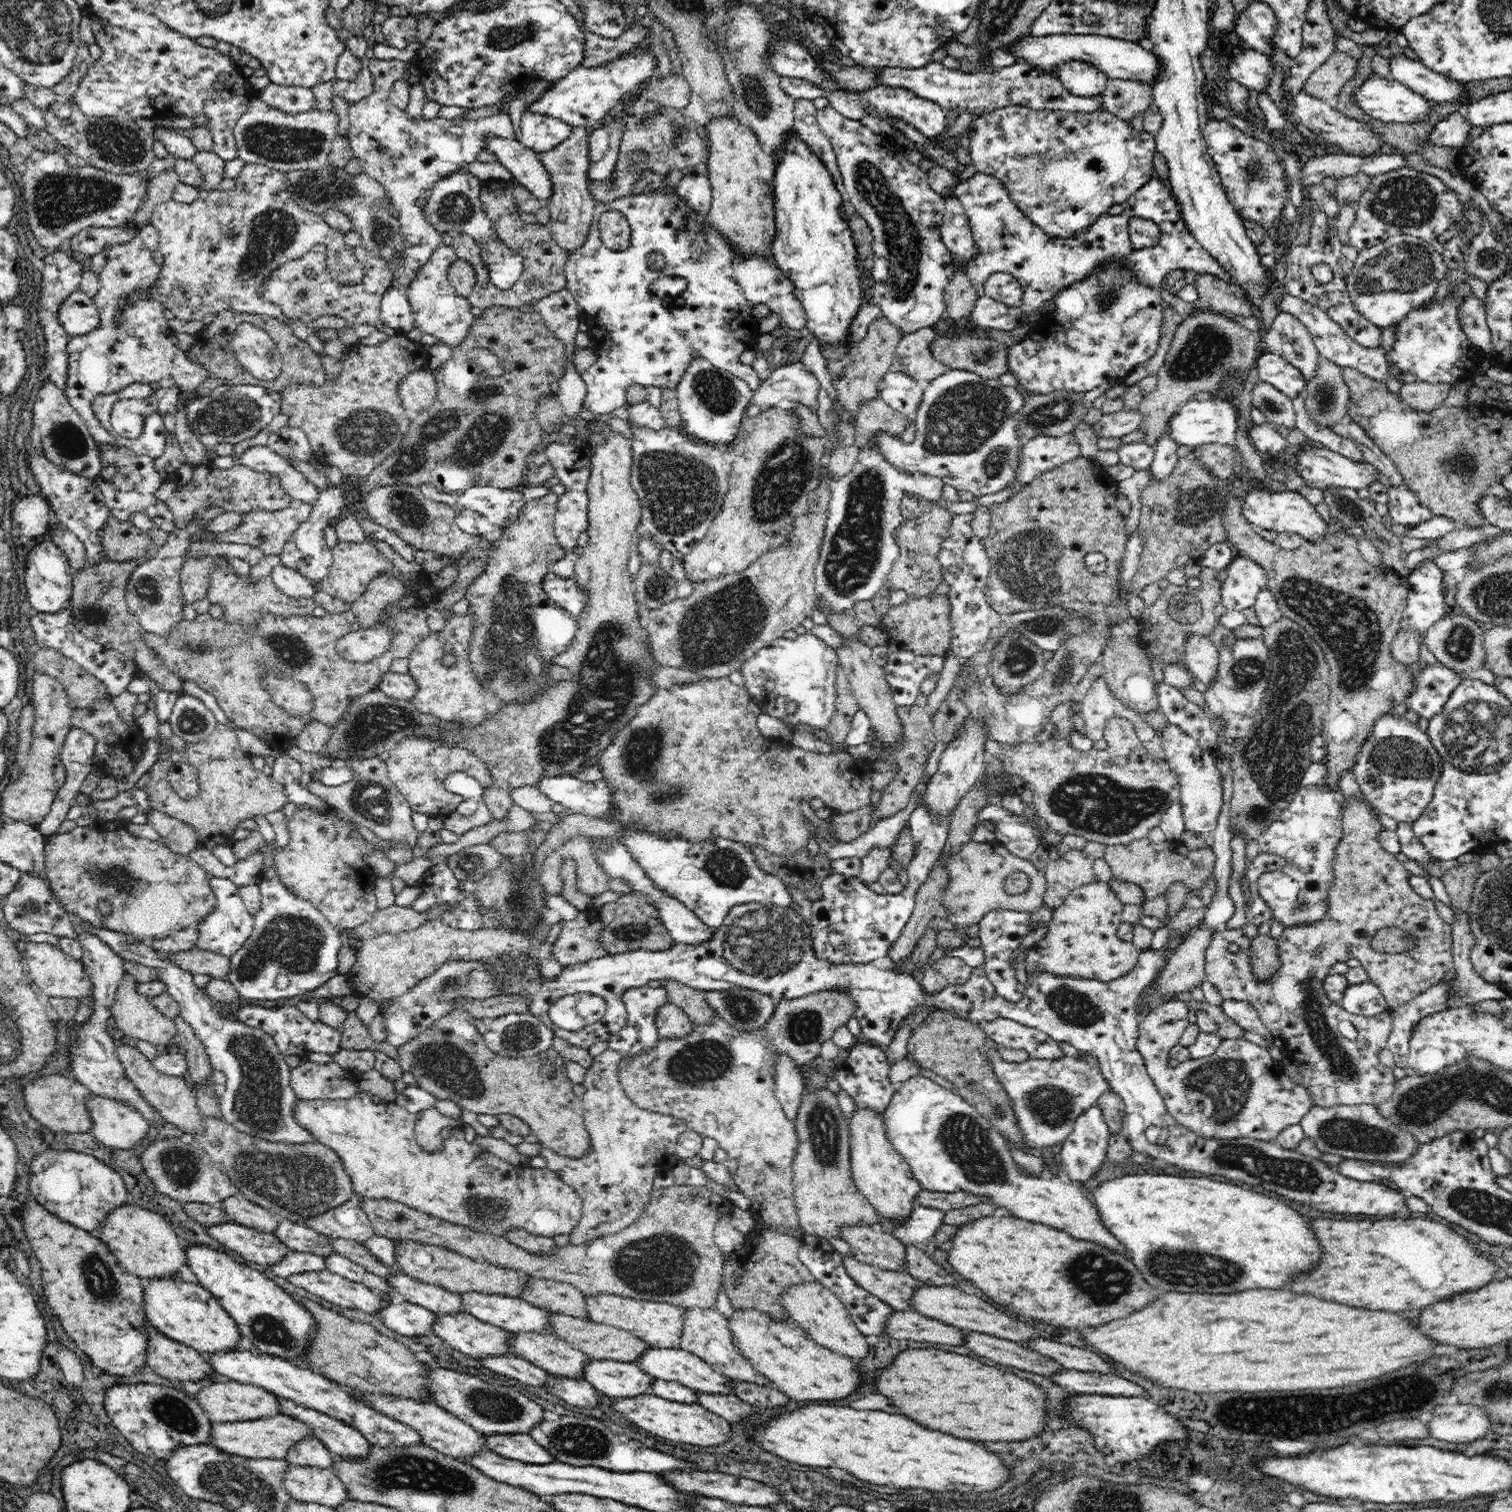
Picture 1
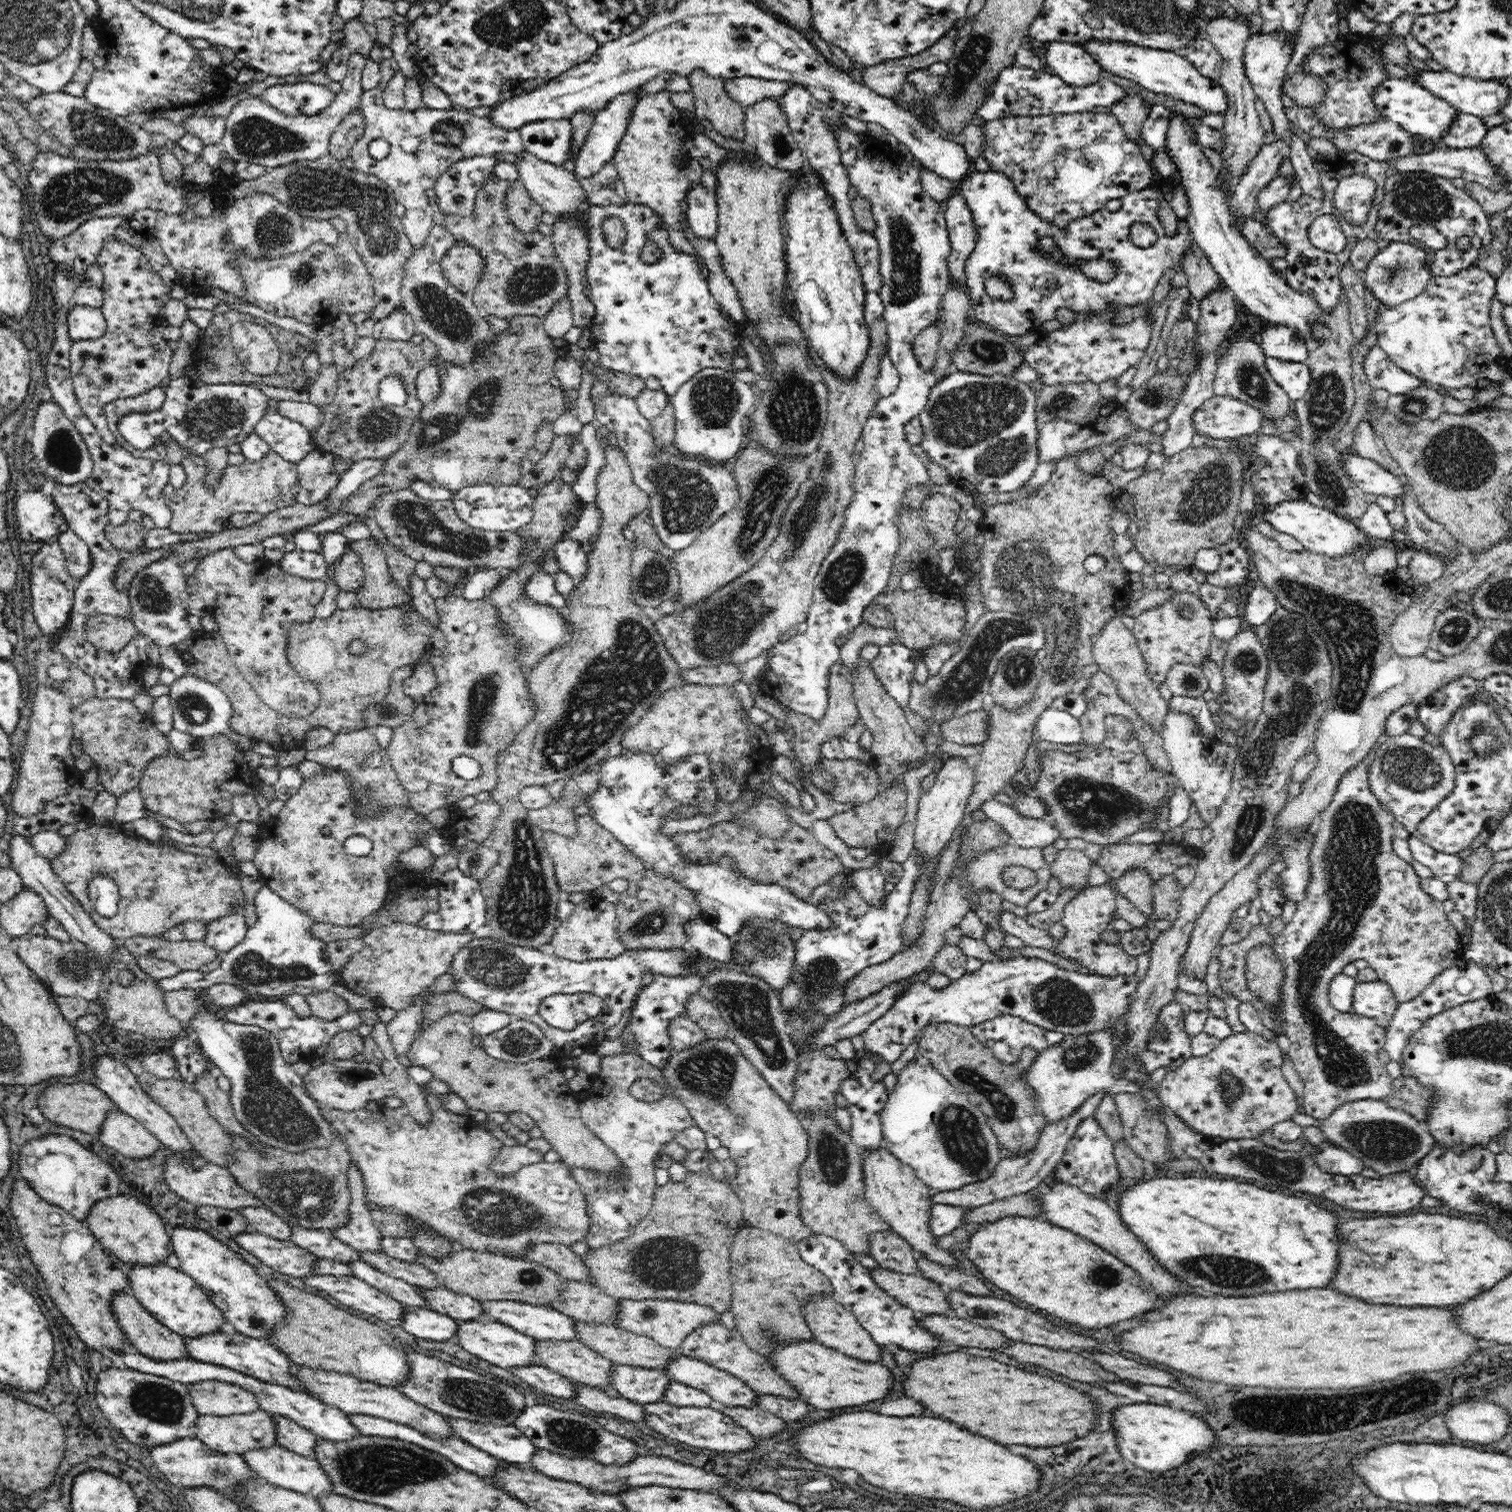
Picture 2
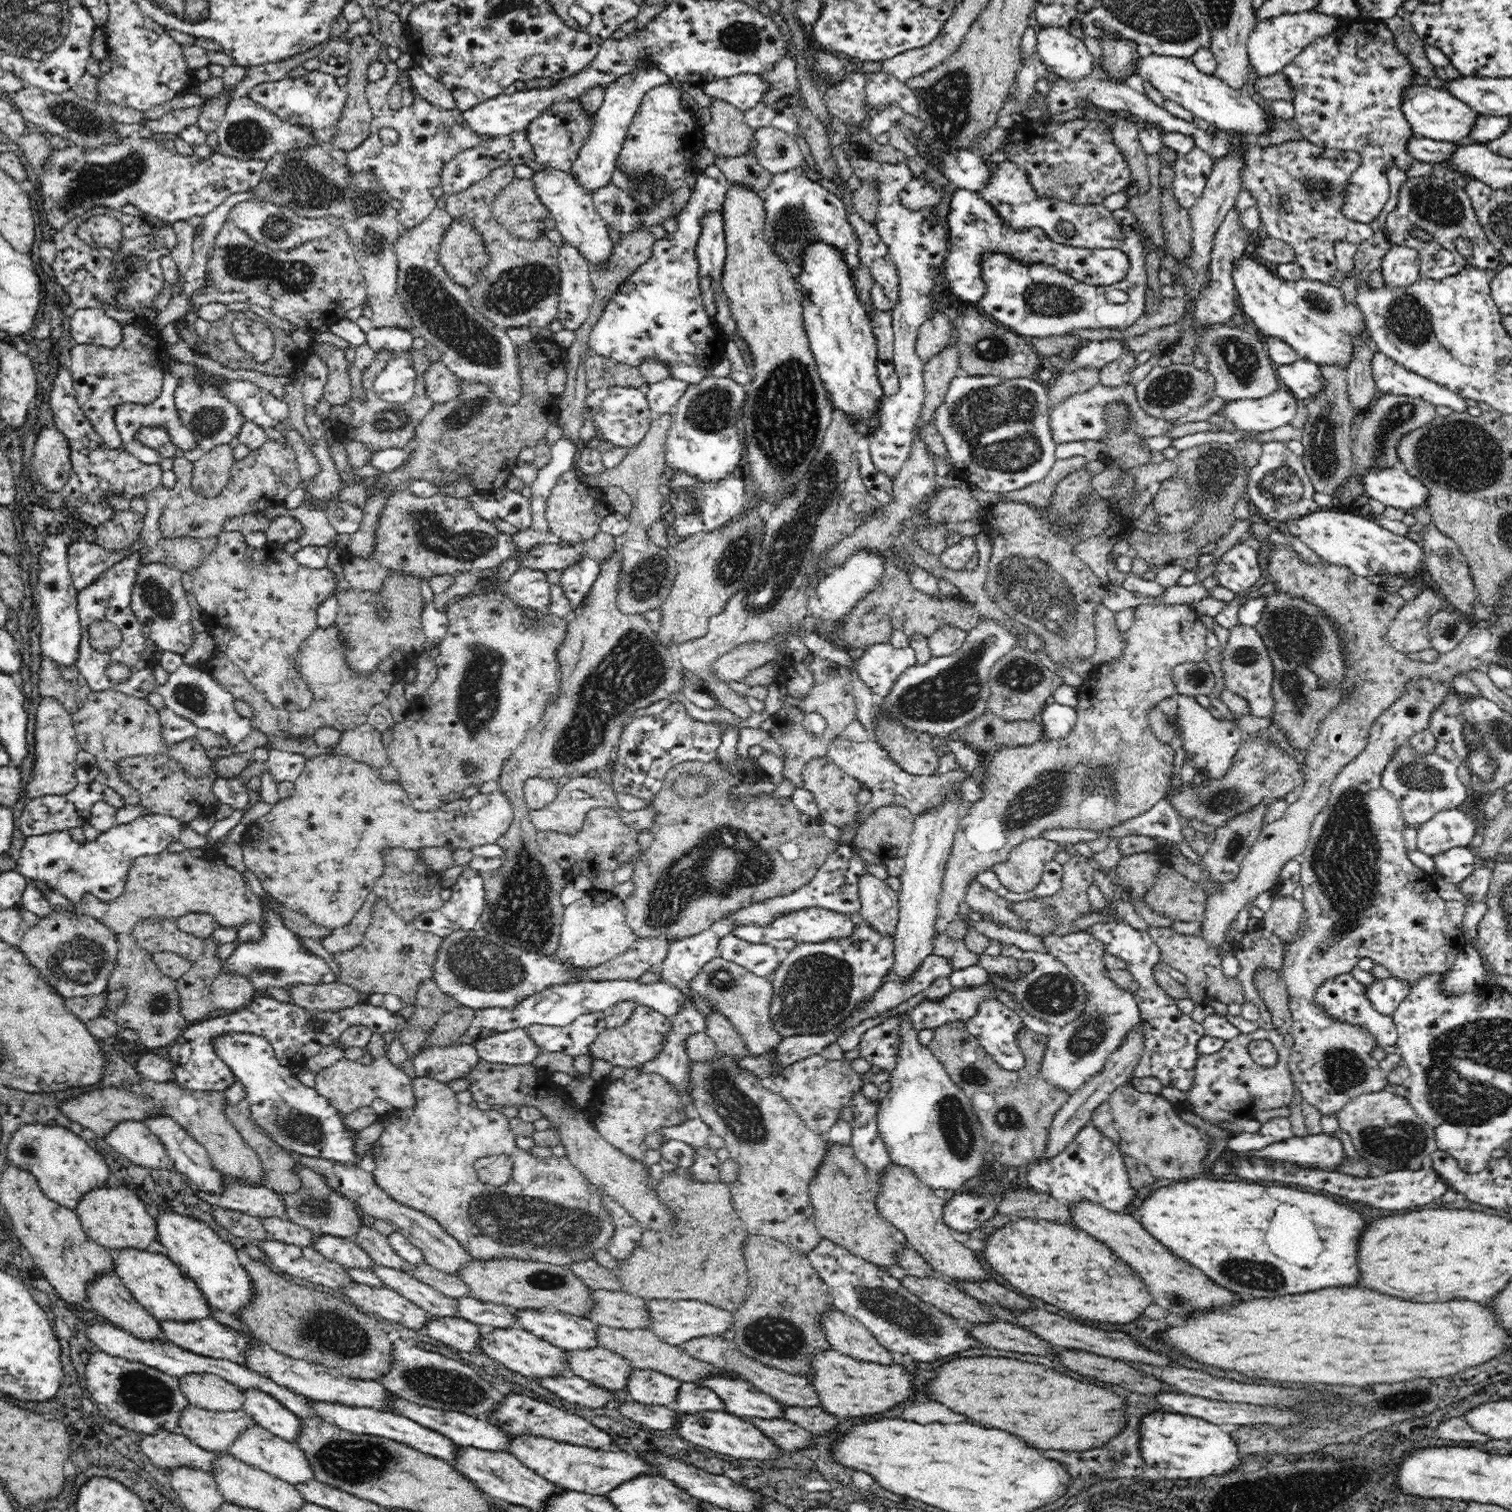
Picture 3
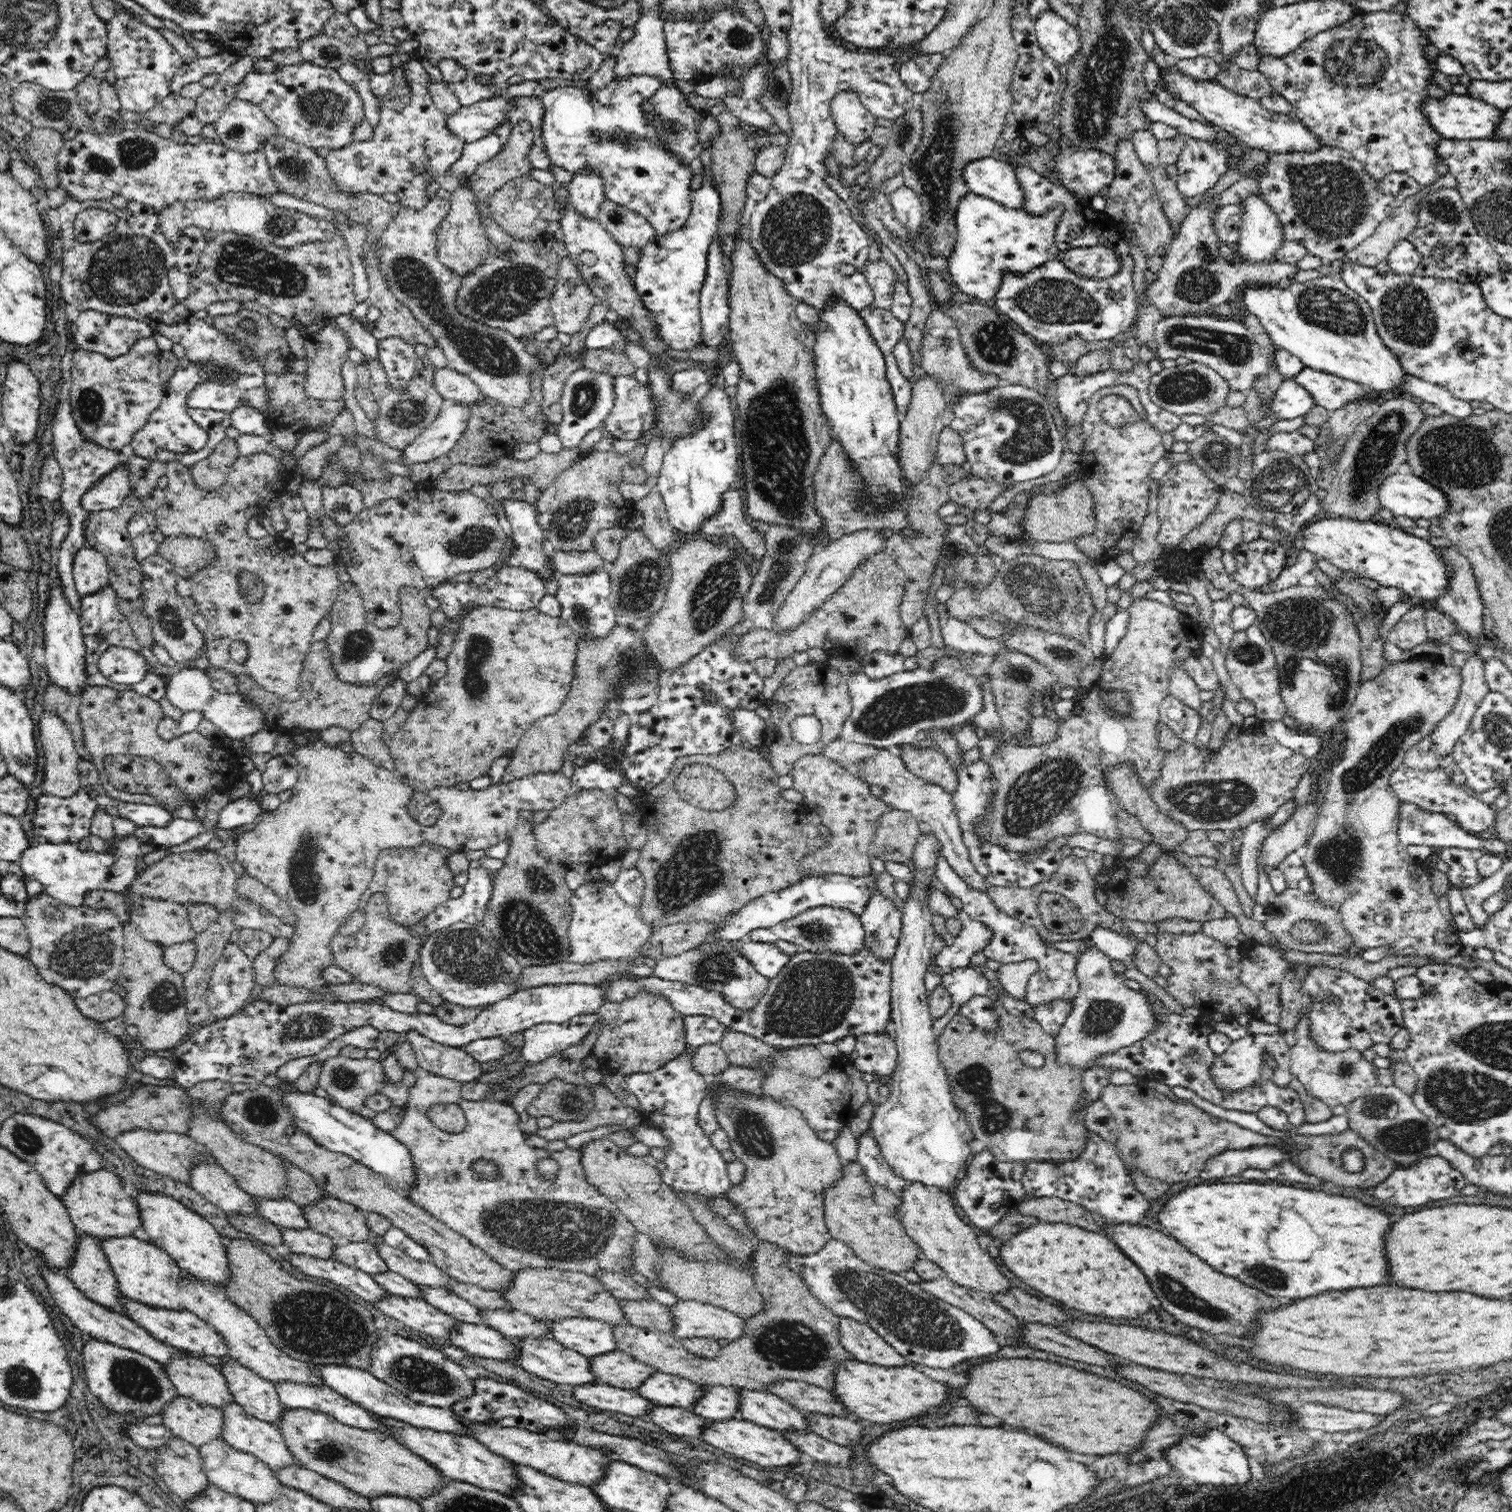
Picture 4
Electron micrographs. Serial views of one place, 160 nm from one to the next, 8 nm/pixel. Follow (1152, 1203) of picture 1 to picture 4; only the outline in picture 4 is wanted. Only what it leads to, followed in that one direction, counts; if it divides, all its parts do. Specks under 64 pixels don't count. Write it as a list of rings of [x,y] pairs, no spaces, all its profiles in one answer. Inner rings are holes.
[[[1202,1184],[1174,1195],[1160,1212],[1160,1224],[1216,1270],[1232,1274],[1276,1298],[1300,1300],[1330,1290],[1382,1286],[1390,1284],[1392,1276],[1386,1250],[1386,1234],[1392,1232],[1390,1216],[1358,1198],[1278,1184]]]

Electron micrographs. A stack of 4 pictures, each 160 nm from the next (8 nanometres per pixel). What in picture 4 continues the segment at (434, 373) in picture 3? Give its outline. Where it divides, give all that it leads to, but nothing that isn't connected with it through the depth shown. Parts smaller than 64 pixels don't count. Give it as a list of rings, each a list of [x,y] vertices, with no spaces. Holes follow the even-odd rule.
[[[449,367],[437,370],[435,386],[436,391],[447,401],[461,401],[474,406],[486,400],[486,396],[474,380]]]

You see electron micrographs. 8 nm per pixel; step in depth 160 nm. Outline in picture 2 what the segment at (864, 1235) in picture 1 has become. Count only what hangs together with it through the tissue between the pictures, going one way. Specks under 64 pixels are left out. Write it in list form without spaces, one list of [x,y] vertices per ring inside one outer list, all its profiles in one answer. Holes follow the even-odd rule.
[[[892,1230],[874,1233],[870,1236],[869,1256],[872,1256],[882,1269],[916,1275],[916,1257],[909,1242]]]

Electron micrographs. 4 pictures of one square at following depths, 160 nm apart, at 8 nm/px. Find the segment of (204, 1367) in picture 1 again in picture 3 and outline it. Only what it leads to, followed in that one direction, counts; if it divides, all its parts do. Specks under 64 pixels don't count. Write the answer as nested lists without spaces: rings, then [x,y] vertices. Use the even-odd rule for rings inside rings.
[[[104,1272],[104,1274],[98,1274],[94,1280],[95,1282],[87,1287],[89,1298],[85,1306],[86,1311],[94,1311],[100,1314],[100,1317],[112,1322],[114,1326],[128,1330],[132,1334],[138,1335],[139,1338],[165,1340],[164,1336],[161,1336],[160,1321],[140,1306],[140,1303],[133,1298],[118,1275]]]

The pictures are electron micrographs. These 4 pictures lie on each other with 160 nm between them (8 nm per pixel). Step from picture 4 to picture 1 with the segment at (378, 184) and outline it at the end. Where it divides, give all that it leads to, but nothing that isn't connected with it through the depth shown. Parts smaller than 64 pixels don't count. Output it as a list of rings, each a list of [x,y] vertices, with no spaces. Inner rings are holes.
[[[374,57],[366,61],[365,66],[370,69],[375,85],[372,94],[349,106],[349,143],[363,172],[385,186],[393,208],[398,211],[404,237],[403,262],[412,275],[443,244],[440,232],[427,221],[422,208],[416,206],[416,200],[422,197],[422,190],[431,189],[436,180],[460,171],[466,163],[476,162],[478,153],[486,148],[486,138],[515,139],[515,133],[507,112],[478,120],[464,120],[461,117],[446,119],[439,116],[412,118],[407,111],[400,110],[388,101],[390,88],[405,72],[405,62]]]

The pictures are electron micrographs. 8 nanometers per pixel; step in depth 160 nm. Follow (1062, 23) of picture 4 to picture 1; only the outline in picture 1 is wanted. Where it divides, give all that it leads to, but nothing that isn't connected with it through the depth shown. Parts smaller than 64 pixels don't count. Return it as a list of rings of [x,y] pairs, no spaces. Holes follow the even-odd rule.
[[[1079,60],[1064,62],[1055,75],[1070,94],[1084,97],[1103,94],[1109,79],[1094,65]]]

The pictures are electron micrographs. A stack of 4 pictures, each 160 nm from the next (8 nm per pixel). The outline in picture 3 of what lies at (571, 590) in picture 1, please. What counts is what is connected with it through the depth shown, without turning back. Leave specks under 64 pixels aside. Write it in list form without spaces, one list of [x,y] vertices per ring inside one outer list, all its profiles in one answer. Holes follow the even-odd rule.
[[[520,566],[508,578],[503,594],[520,608],[542,614],[551,602],[550,586],[544,571]]]

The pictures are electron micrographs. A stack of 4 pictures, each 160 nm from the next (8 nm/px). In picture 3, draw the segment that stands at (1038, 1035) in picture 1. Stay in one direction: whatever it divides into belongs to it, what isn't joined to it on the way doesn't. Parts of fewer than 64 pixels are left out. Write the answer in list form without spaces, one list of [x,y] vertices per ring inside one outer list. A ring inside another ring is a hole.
[[[984,998],[984,1002],[978,1006],[978,1014],[972,1016],[966,1026],[1000,1066],[1012,1071],[1024,1066],[1016,1034],[1026,1026],[1016,1011],[997,998]]]

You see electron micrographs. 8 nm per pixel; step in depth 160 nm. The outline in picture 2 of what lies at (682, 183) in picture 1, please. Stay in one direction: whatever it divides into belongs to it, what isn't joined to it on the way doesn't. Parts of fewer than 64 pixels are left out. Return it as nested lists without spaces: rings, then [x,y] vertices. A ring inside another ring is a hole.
[[[698,182],[687,192],[686,217],[696,237],[715,242],[718,230],[718,207],[714,189],[708,183]]]

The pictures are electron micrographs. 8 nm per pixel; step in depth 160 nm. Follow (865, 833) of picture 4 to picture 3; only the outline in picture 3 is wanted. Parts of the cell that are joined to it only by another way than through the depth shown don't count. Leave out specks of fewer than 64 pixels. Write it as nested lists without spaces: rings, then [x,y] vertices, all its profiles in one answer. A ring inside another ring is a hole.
[[[827,756],[817,757],[806,762],[802,770],[802,788],[812,793],[819,809],[818,817],[839,829],[844,829],[848,824],[855,821],[856,816],[862,808],[858,803],[856,794],[861,791],[862,785],[859,780],[846,774],[836,763],[833,763]]]

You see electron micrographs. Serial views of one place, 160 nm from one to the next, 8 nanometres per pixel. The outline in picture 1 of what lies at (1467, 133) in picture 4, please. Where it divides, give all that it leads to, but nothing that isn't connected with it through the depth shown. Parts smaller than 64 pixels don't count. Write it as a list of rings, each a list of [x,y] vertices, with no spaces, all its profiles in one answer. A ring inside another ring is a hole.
[[[1370,76],[1356,90],[1355,104],[1366,114],[1382,122],[1404,122],[1405,125],[1415,125],[1416,122],[1428,122],[1428,115],[1434,109],[1432,101],[1424,98],[1422,94],[1410,90],[1406,85],[1390,77]]]

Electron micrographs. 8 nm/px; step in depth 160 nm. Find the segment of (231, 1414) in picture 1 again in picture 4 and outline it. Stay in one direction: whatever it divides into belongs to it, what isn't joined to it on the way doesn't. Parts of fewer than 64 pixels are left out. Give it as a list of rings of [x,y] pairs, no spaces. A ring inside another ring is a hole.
[[[175,1349],[162,1368],[180,1396],[215,1407],[233,1400],[218,1368],[204,1357]]]

